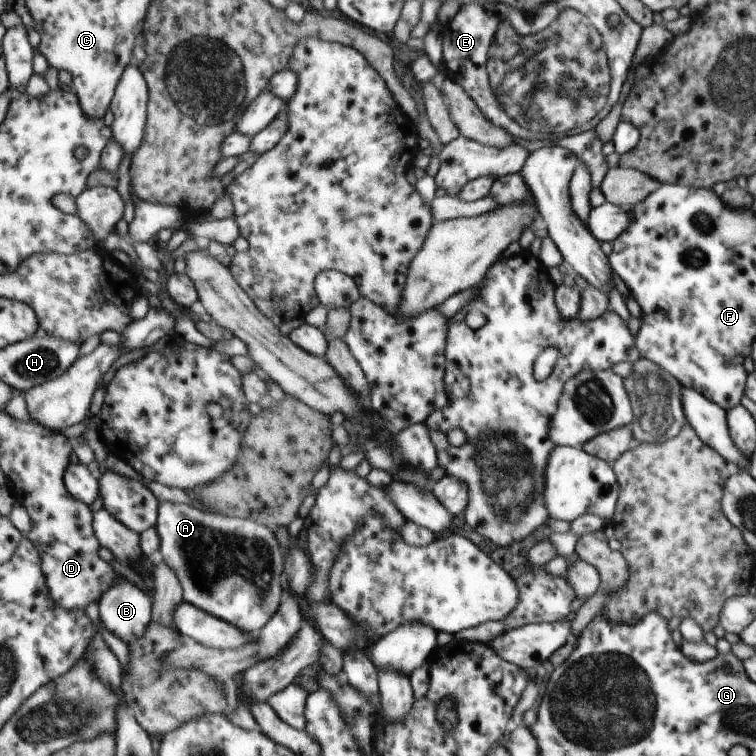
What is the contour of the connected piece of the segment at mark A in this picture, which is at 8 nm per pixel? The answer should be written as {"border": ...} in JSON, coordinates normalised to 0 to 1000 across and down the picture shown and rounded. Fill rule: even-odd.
{"border":[[[208,660],[208,737],[239,775],[241,795],[324,833],[341,836],[365,812],[374,776],[376,735],[360,700],[332,685],[291,683]]]}

